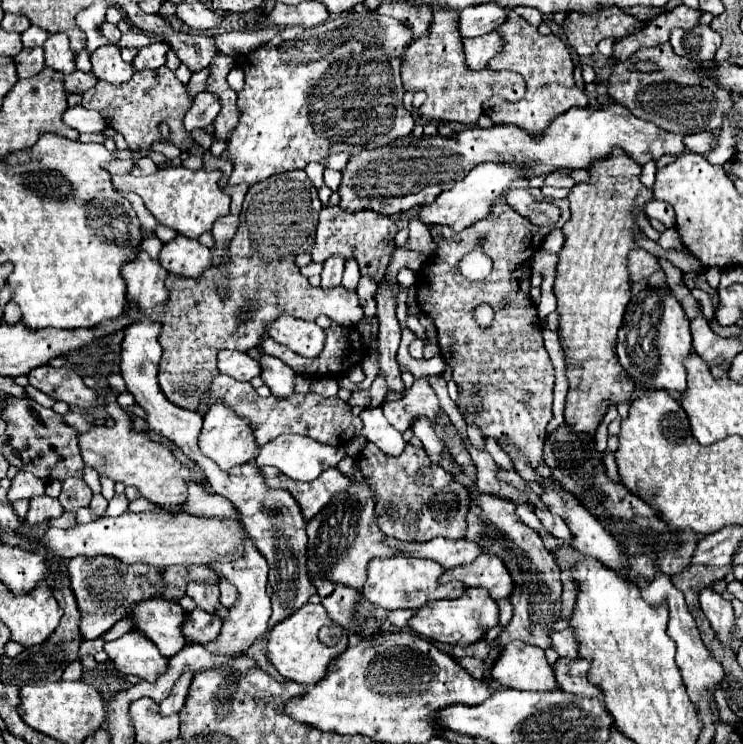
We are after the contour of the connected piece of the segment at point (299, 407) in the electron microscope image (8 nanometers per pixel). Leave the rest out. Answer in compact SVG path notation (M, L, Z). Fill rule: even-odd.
M219 373L211 381L209 391L205 391L205 395L201 395L201 407L197 407L197 413L205 415L211 407L211 403L217 403L219 399L223 401L225 407L229 407L239 417L249 421L257 445L265 445L283 433L299 433L299 435L317 439L319 443L343 447L345 443L349 443L353 437L357 437L361 433L361 419L355 417L351 413L351 405L341 401L339 397L321 397L315 393L307 393L307 395L295 393L289 399L277 399L273 395L263 399L257 395L257 391L251 383L235 381L233 377Z

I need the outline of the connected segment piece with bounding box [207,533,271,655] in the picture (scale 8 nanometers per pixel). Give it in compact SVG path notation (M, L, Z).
M247 533L243 537L243 547L245 547L245 551L239 559L225 561L225 563L215 561L209 565L209 567L213 567L213 571L217 575L231 581L239 591L239 603L229 611L229 617L223 621L219 637L207 645L207 649L217 655L231 655L231 653L241 655L245 649L249 649L253 645L253 641L261 639L267 633L267 621L271 615L271 601L265 591L269 567L267 567L267 561L261 557L261 553L255 551L255 543L249 539Z

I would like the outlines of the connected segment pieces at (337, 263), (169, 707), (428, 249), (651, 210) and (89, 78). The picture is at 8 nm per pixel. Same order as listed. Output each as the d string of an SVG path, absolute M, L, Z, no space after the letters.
M333 255L323 263L323 273L321 273L321 287L323 289L333 289L333 287L341 285L343 265L345 265L345 261L339 255Z
M185 673L185 675L177 681L177 685L173 687L171 695L169 695L165 701L161 701L161 703L159 703L159 713L161 713L161 715L169 717L169 715L173 715L173 713L179 713L179 711L181 711L181 707L183 707L183 703L185 703L187 689L189 689L189 683L191 683L191 675L189 675L189 673Z
M411 219L409 221L407 247L415 249L415 251L423 251L423 253L433 253L437 249L437 243L429 235L429 227L425 223L421 223L419 219Z
M651 199L645 206L647 217L659 219L665 227L673 227L675 225L675 215L673 215L673 207L669 207L669 203L659 201L659 199Z
M75 71L73 75L67 75L65 77L65 91L67 93L85 93L87 89L91 89L93 85L97 83L97 77L93 77L91 73L81 73L81 71Z

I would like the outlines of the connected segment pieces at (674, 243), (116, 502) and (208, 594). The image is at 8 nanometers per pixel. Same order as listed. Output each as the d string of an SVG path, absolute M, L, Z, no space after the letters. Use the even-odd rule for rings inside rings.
M665 229L661 235L659 235L659 241L657 241L663 249L671 249L671 247L683 247L681 245L681 239L679 239L679 235L677 235L677 231L675 229Z
M115 495L111 501L109 501L109 507L107 507L107 515L121 515L127 511L127 497L125 495Z
M189 583L187 585L187 595L197 603L199 609L207 613L215 613L219 605L219 587L209 585L209 583Z

